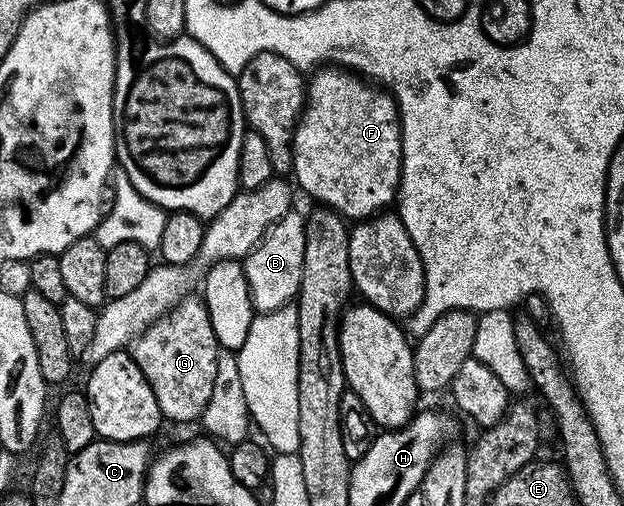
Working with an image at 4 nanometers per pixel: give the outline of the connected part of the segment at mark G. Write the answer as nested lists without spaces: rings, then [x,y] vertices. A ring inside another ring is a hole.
[[[207,314],[200,315],[181,316],[178,320],[173,320],[172,315],[162,316],[135,337],[131,345],[133,360],[139,370],[143,370],[143,378],[147,378],[151,390],[155,390],[162,417],[177,424],[200,421],[215,387],[219,345],[215,330],[211,330],[211,318]]]

